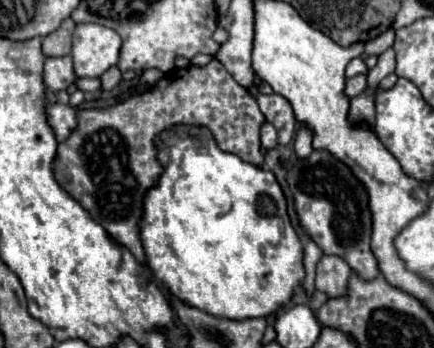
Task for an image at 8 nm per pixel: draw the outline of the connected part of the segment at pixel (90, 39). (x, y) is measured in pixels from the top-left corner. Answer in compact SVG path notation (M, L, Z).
M79 23L73 33L73 65L77 77L101 77L119 61L121 37L103 25Z

